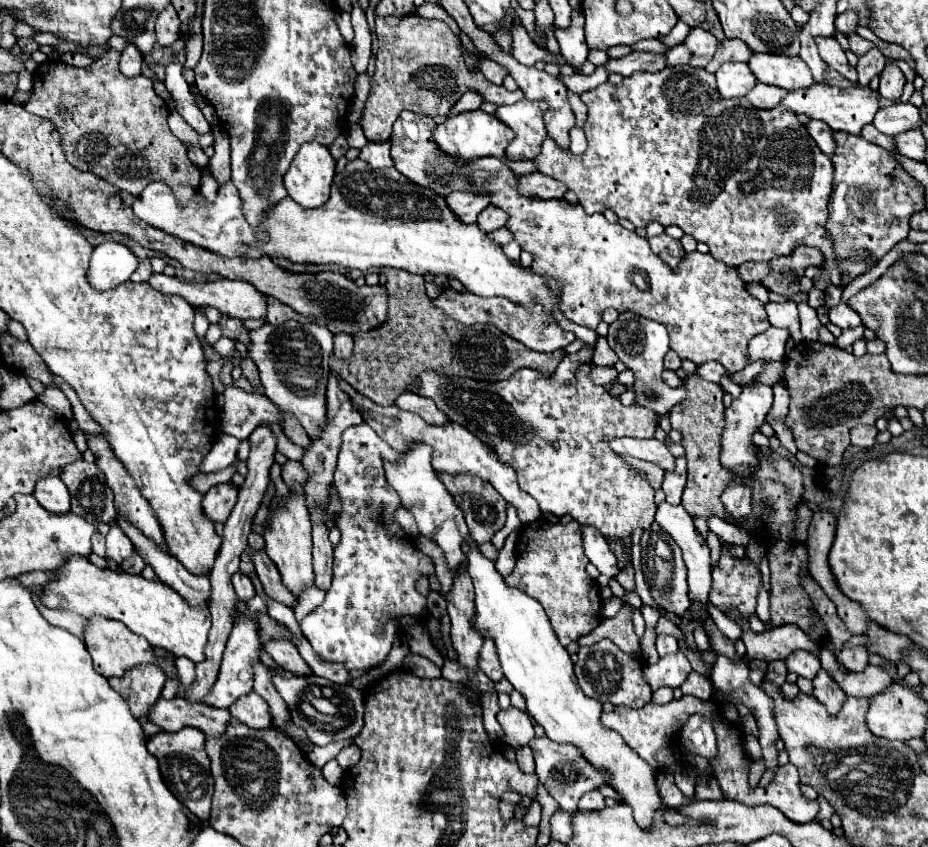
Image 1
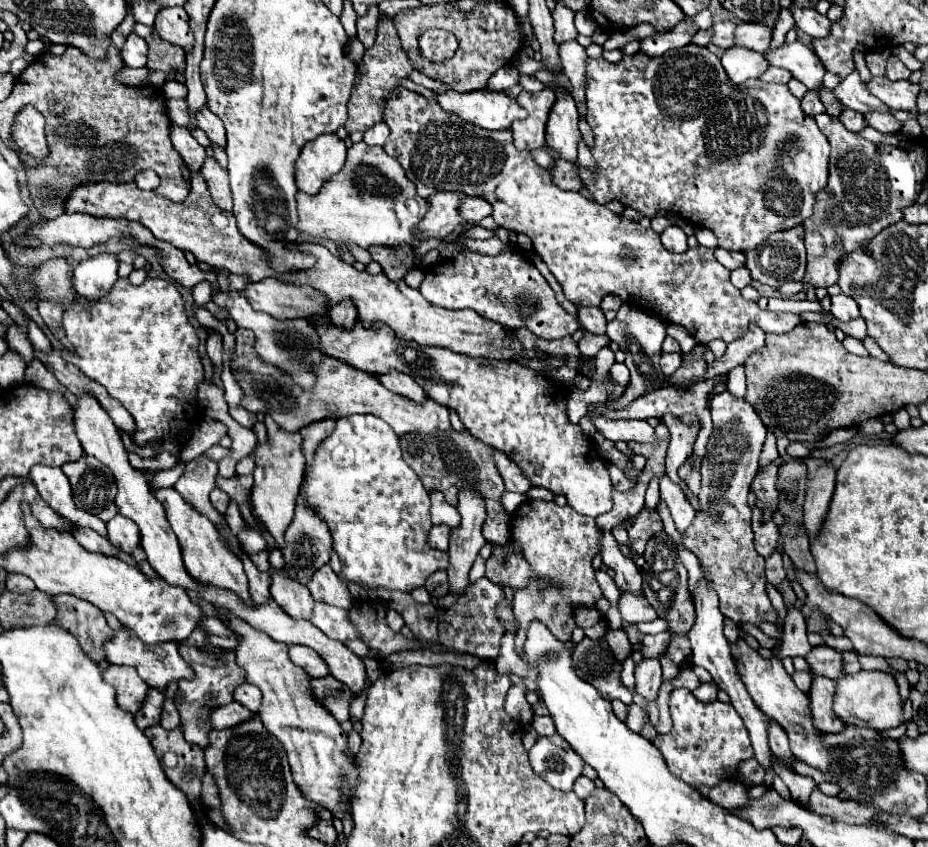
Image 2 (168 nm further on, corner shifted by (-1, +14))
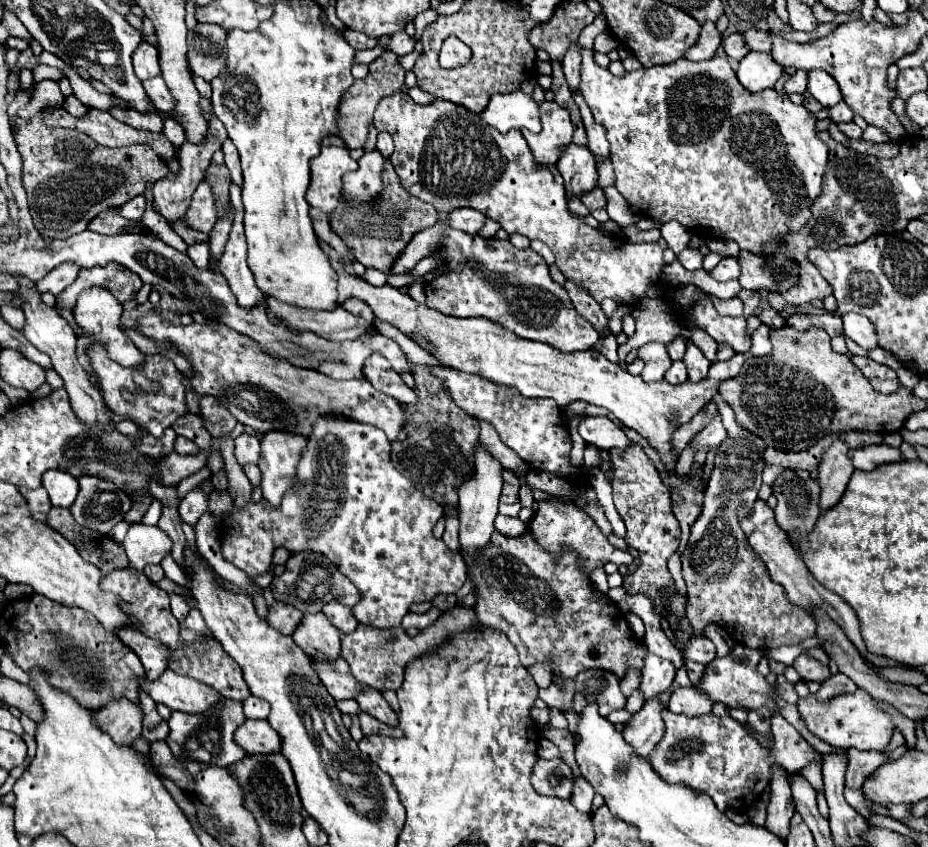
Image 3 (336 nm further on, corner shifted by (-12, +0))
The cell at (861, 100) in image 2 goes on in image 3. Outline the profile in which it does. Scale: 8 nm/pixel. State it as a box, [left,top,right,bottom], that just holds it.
[829,101,853,123]

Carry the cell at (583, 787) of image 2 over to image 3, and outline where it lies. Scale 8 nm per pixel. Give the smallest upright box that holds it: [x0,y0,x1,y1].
[571,779,595,811]

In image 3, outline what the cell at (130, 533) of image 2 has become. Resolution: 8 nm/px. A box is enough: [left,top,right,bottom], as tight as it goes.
[123,523,171,569]

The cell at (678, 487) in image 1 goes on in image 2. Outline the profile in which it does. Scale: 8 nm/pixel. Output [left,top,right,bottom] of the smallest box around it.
[662,415,700,483]

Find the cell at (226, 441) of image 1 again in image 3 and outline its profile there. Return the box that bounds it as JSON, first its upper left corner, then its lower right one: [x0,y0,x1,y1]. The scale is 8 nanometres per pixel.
[179,487,209,527]

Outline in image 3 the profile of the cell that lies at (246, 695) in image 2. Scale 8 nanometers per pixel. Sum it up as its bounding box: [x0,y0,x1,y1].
[243,695,269,719]

